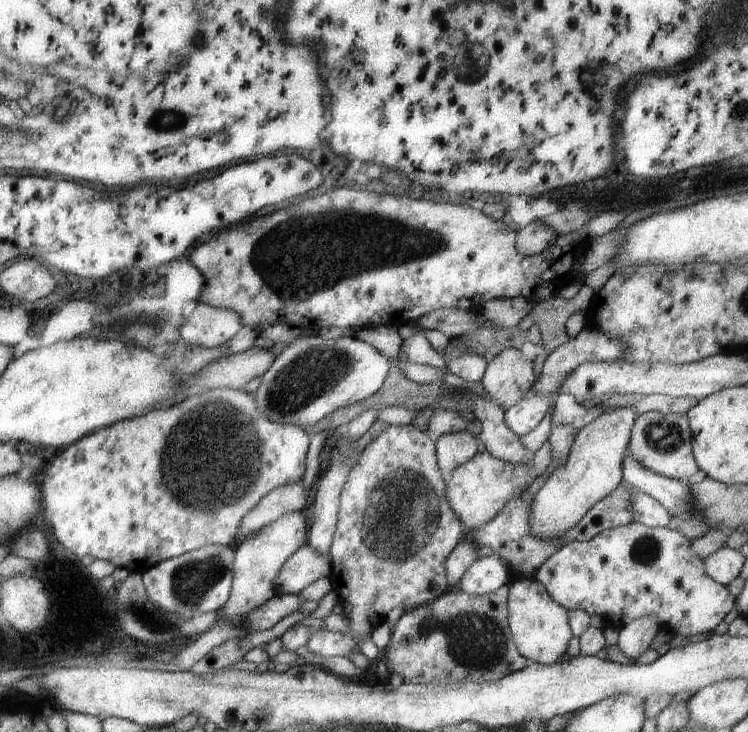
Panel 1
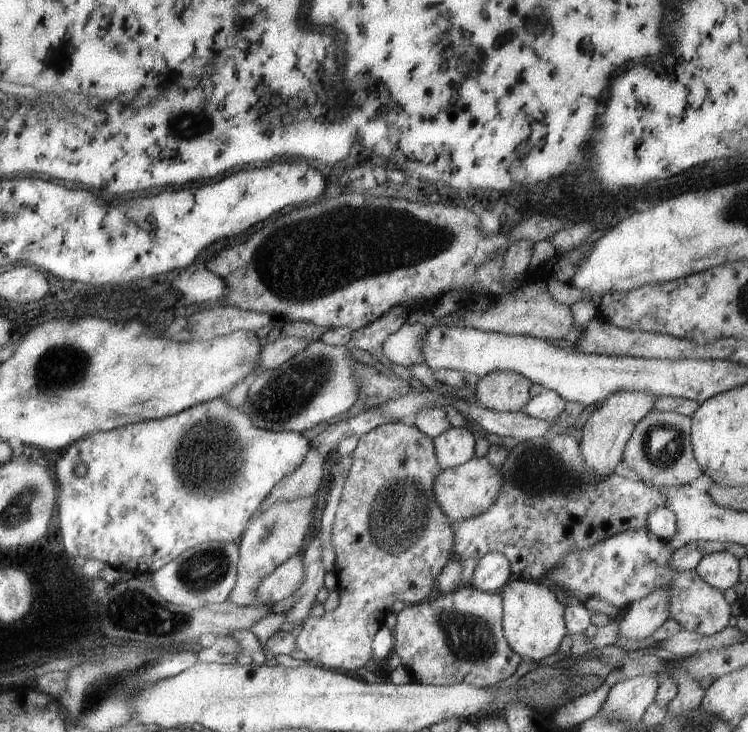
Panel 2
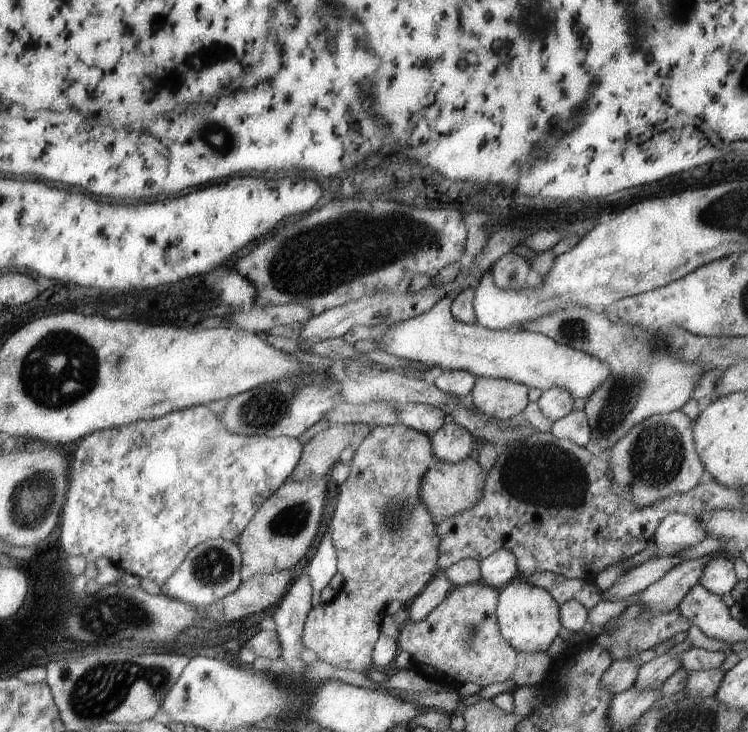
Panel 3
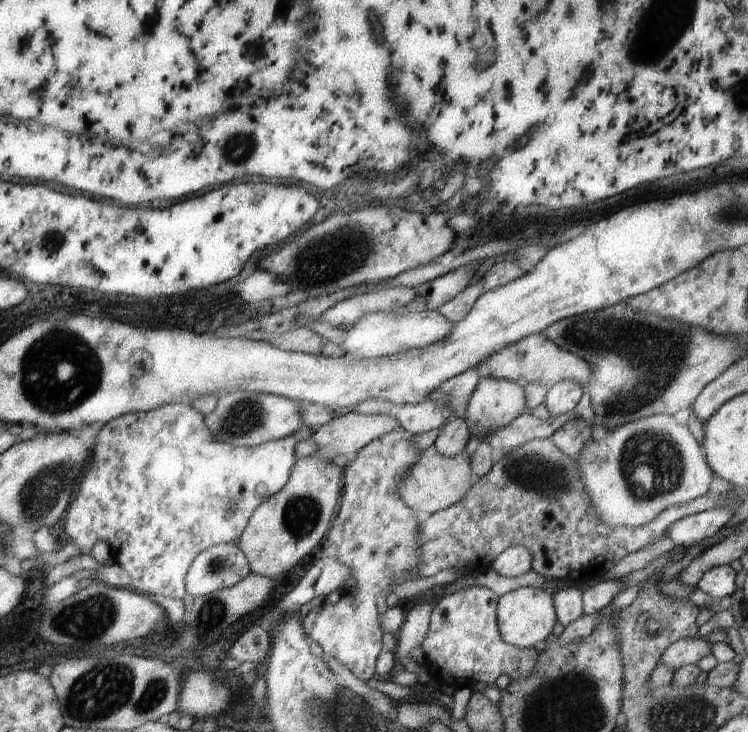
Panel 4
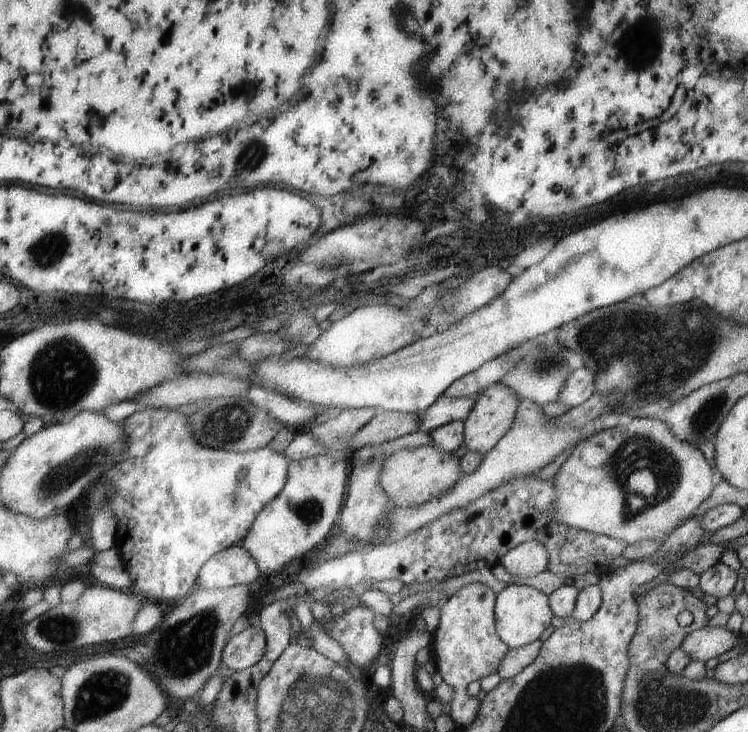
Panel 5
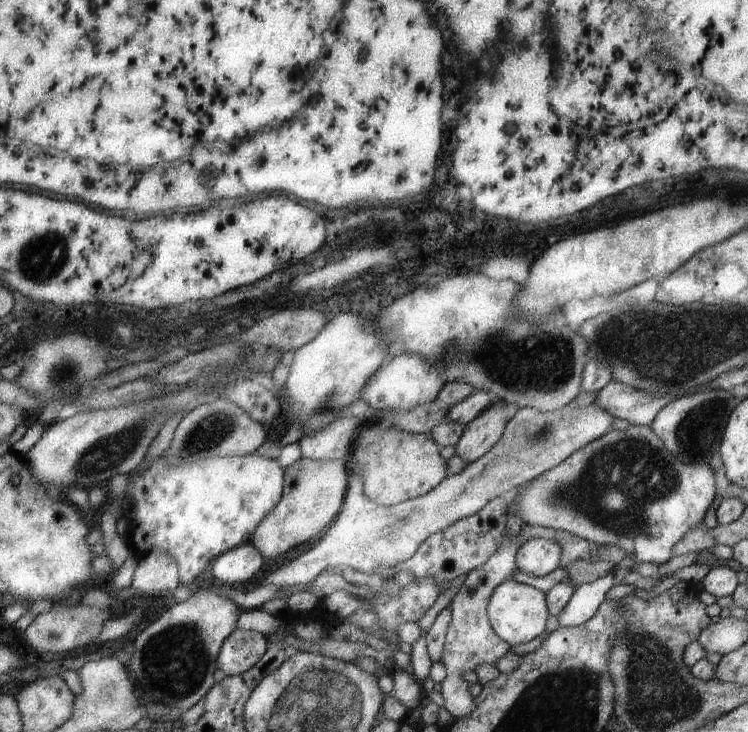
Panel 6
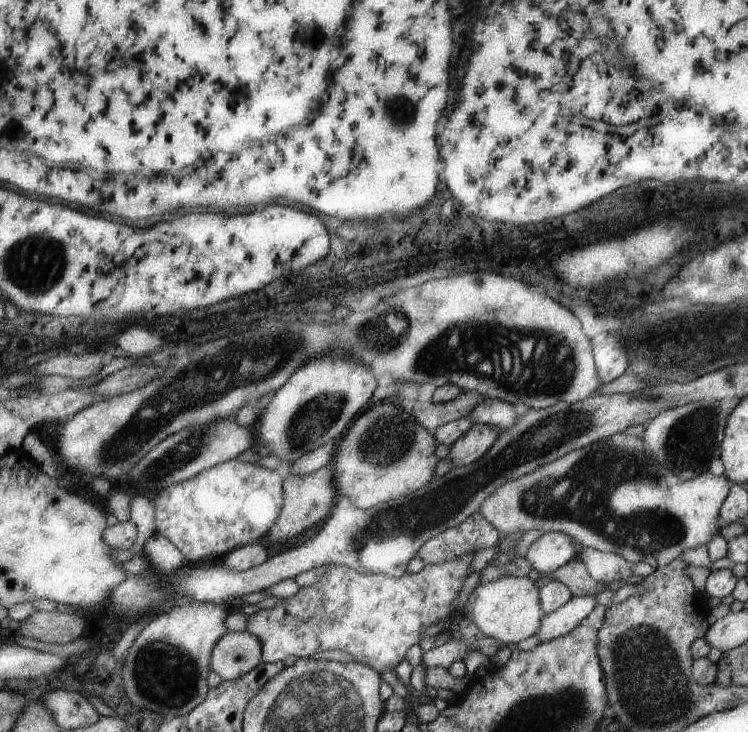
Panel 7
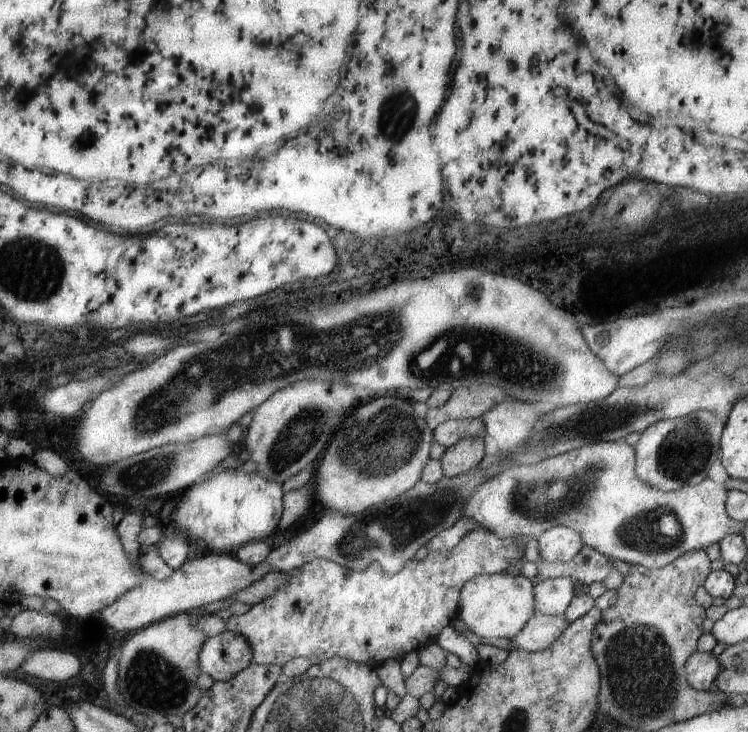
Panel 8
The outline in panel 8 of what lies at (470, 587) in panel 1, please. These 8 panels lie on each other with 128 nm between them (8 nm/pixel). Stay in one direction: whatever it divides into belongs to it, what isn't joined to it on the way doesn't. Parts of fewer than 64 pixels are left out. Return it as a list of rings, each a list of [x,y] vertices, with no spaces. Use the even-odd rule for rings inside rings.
[[[553,527],[535,537],[539,560],[548,563],[564,563],[571,560],[584,545],[572,528]]]

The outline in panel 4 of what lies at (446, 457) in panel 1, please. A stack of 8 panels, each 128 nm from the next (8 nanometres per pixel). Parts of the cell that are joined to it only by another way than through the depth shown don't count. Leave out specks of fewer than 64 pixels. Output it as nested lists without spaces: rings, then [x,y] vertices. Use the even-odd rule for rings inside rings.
[[[456,418],[443,423],[443,428],[439,429],[432,445],[440,455],[452,457],[464,452],[465,443],[470,436],[467,423],[463,419]]]

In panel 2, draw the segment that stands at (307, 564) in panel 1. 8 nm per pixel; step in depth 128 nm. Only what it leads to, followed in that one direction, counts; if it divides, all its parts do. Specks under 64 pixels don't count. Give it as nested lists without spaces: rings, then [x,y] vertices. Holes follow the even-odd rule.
[[[294,554],[270,572],[256,588],[259,603],[273,604],[293,595],[304,577],[303,559]]]

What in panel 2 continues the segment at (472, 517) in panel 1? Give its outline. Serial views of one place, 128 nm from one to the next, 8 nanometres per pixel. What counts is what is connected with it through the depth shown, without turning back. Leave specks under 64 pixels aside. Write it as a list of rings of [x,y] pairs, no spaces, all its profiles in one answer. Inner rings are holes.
[[[471,457],[459,466],[440,470],[433,481],[434,499],[452,524],[485,512],[498,497],[502,474],[484,457]]]

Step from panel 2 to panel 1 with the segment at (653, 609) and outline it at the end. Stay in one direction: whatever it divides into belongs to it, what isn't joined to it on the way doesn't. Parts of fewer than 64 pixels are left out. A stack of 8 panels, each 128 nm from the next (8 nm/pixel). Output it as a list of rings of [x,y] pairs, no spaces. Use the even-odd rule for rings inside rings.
[[[647,615],[629,621],[618,629],[617,646],[619,653],[634,660],[640,656],[655,640],[659,624],[656,617]]]

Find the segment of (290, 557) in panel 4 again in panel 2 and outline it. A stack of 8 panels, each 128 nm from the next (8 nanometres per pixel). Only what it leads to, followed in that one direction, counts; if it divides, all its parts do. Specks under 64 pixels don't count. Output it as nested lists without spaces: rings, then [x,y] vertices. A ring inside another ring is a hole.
[[[311,495],[292,501],[276,502],[267,510],[256,513],[250,518],[237,542],[236,581],[226,598],[227,601],[239,606],[257,603],[256,588],[261,580],[290,556],[301,552],[305,534],[311,524],[310,512],[313,510],[313,501],[313,495]]]

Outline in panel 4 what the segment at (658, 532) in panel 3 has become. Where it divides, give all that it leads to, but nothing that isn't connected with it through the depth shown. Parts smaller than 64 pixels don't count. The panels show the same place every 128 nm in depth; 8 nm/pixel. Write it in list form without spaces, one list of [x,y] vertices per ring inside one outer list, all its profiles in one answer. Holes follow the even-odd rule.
[[[711,509],[687,515],[669,524],[664,536],[669,537],[675,547],[689,547],[711,539],[732,515],[725,509]]]

